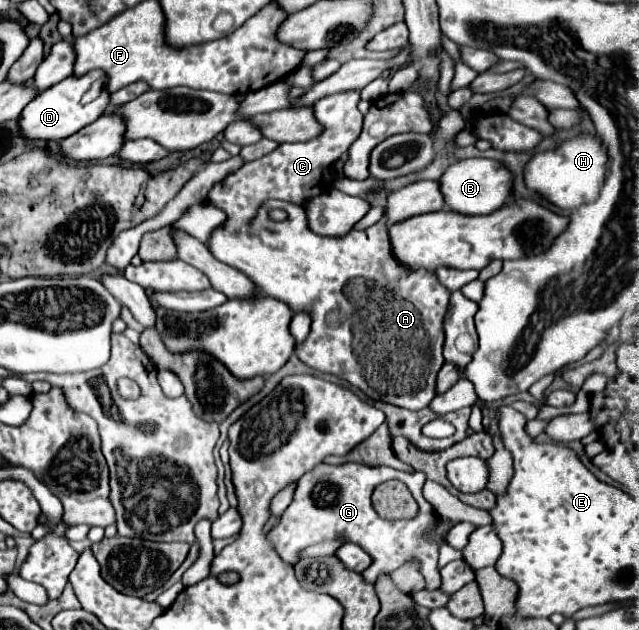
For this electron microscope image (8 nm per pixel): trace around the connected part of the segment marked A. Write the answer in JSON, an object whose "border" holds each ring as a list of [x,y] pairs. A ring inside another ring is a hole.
{"border":[[[266,201],[244,233],[234,235],[218,227],[210,237],[208,249],[218,261],[248,275],[264,295],[286,303],[294,313],[308,313],[312,317],[308,339],[296,347],[298,359],[308,367],[346,379],[374,401],[406,407],[410,411],[424,409],[434,399],[436,375],[444,363],[442,321],[448,309],[450,291],[438,283],[432,271],[402,269],[392,257],[384,221],[378,221],[366,231],[352,229],[342,237],[322,237],[310,229],[304,207],[288,201]],[[272,209],[284,209],[288,217],[284,221],[272,221]],[[348,297],[356,297],[356,315],[360,315],[358,325],[354,323],[354,307]]]}

